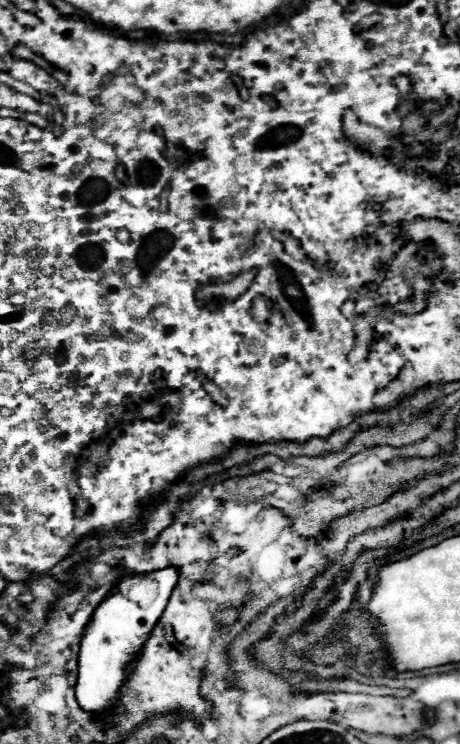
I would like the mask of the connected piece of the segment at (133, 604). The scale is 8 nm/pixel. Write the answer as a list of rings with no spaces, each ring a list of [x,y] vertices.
[[[166,568],[146,576],[124,576],[120,584],[108,594],[108,600],[96,608],[90,626],[84,630],[78,658],[76,700],[84,712],[92,714],[94,718],[116,712],[120,688],[130,678],[128,666],[142,654],[152,628],[166,608],[176,580],[176,568]]]

